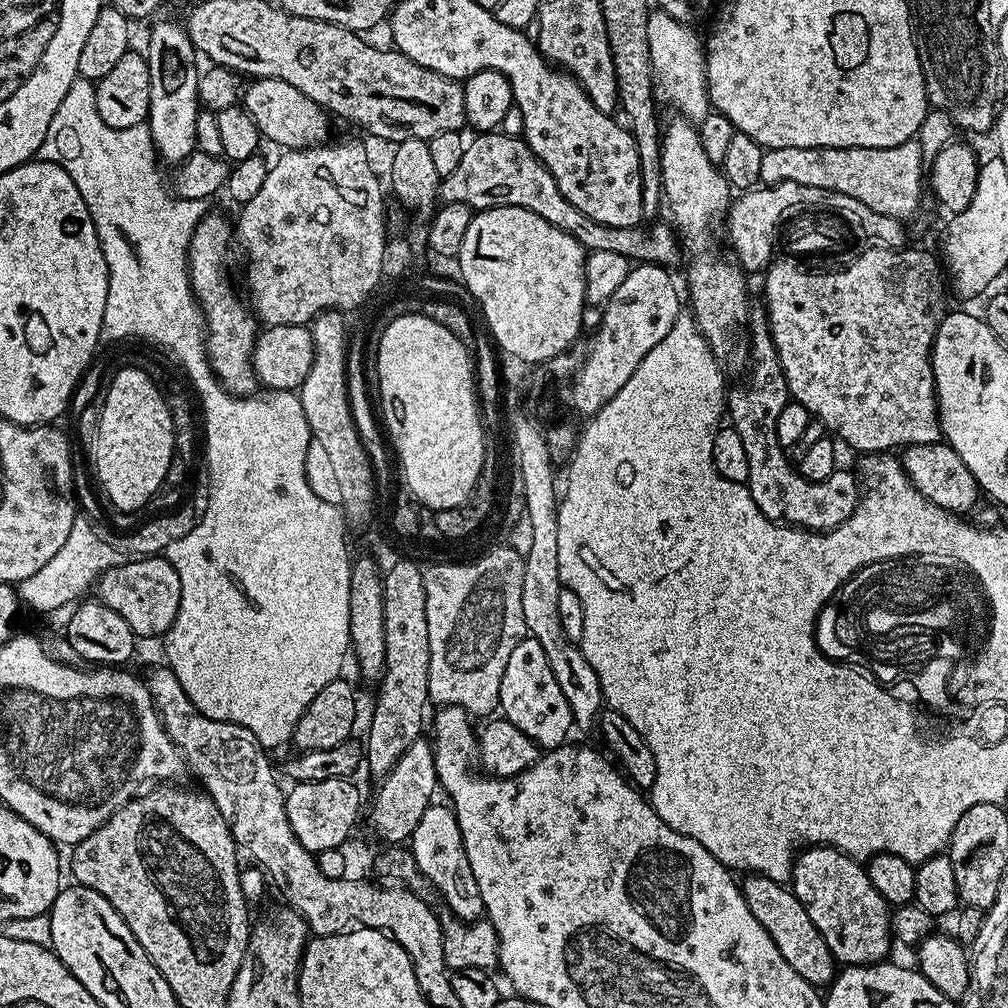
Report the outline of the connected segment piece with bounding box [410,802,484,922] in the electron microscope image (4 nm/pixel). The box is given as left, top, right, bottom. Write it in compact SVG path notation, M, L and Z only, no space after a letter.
M434 802L422 814L418 826L414 826L414 834L410 841L410 851L418 870L429 885L436 887L438 895L451 915L459 920L481 919L484 916L482 894L478 890L478 882L474 882L474 870L470 870L470 858L466 858L466 850L462 842L462 830L458 826L455 811L447 803Z

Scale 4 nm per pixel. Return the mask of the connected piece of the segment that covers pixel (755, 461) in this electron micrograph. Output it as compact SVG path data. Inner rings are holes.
M763 307L749 311L746 336L750 341L750 367L745 384L736 384L726 392L726 416L730 426L742 438L746 449L746 462L750 466L747 487L750 498L766 514L768 520L810 532L829 532L854 512L862 495L862 484L855 475L837 470L822 482L802 478L797 465L788 459L788 453L778 442L778 413L790 399L786 378L778 362L778 352L768 329L768 314ZM856 479L856 480L855 480Z

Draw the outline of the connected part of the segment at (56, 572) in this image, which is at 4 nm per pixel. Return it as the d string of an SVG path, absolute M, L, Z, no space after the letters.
M77 514L62 550L58 550L58 554L54 554L54 558L50 558L50 562L46 562L42 570L20 581L18 596L27 607L29 604L36 612L56 612L64 607L67 609L73 602L79 601L85 595L83 592L87 588L89 591L106 570L125 563L126 557L114 550L114 546L101 540L96 535L95 528L96 524L88 516Z

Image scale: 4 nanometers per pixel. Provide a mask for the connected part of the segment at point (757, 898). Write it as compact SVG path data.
M748 874L743 878L745 880L740 884L740 893L746 898L746 906L750 906L750 914L758 918L762 930L766 930L766 934L774 938L774 946L778 946L782 958L786 958L791 968L797 974L802 974L806 982L817 986L831 984L838 971L836 959L830 954L830 946L826 946L822 934L818 934L818 926L810 922L810 914L806 914L806 906L798 902L791 887L755 874Z

